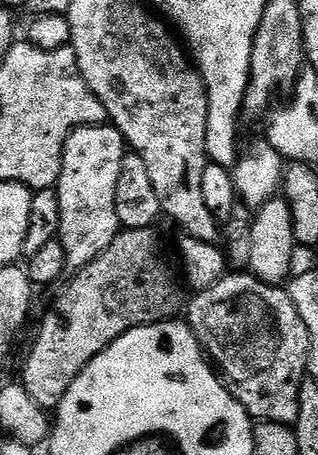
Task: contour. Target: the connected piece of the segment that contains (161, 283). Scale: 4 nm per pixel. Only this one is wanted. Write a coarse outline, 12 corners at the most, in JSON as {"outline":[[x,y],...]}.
{"outline":[[150,227],[121,230],[63,284],[22,384],[59,407],[130,329],[177,318]]}

